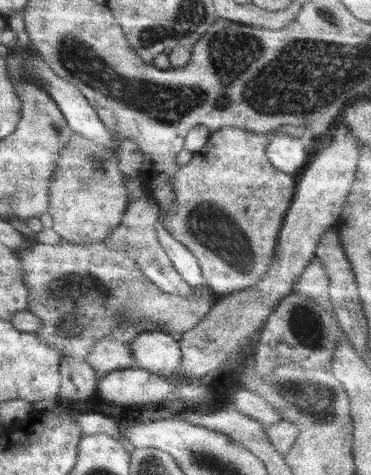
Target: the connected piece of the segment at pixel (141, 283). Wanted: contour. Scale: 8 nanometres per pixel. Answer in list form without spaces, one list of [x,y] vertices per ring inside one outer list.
[[[102,241],[76,245],[75,243],[61,242],[61,244],[43,244],[33,242],[31,247],[17,251],[25,274],[23,283],[29,289],[29,306],[27,310],[41,319],[41,328],[38,333],[39,339],[55,347],[59,356],[67,355],[85,360],[89,355],[89,349],[95,341],[111,333],[115,325],[123,321],[139,323],[143,327],[157,327],[157,330],[169,329],[175,336],[191,330],[211,310],[217,295],[205,282],[193,287],[193,293],[189,297],[179,295],[168,296],[153,282],[149,282],[137,264],[116,251],[109,251]]]

